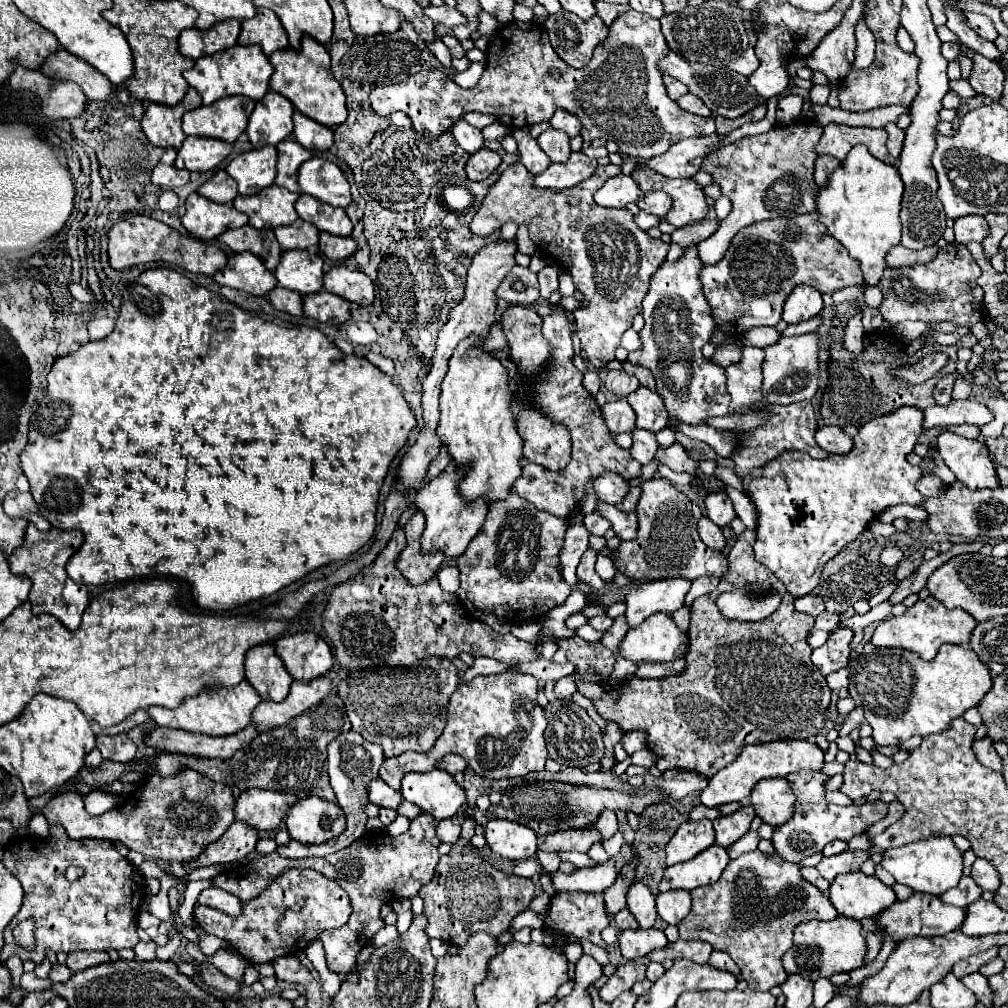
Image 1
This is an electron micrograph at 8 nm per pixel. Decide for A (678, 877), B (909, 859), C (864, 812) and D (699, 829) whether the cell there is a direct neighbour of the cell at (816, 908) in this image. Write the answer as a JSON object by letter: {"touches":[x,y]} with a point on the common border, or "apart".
{"A":{"touches":[714,881]},"B":"apart","C":{"touches":[784,859]},"D":"apart"}

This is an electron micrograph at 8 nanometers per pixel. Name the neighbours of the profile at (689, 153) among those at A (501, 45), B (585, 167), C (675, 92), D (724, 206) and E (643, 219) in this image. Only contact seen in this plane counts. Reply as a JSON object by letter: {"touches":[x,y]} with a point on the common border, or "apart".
{"A":{"touches":[676,143]},"B":"apart","C":"apart","D":"apart","E":"apart"}

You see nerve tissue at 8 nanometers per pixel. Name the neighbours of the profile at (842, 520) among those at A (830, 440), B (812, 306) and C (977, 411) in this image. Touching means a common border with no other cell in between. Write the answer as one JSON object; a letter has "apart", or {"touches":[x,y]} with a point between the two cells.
{"A":{"touches":[843,452]},"B":"apart","C":{"touches":[922,421]}}

